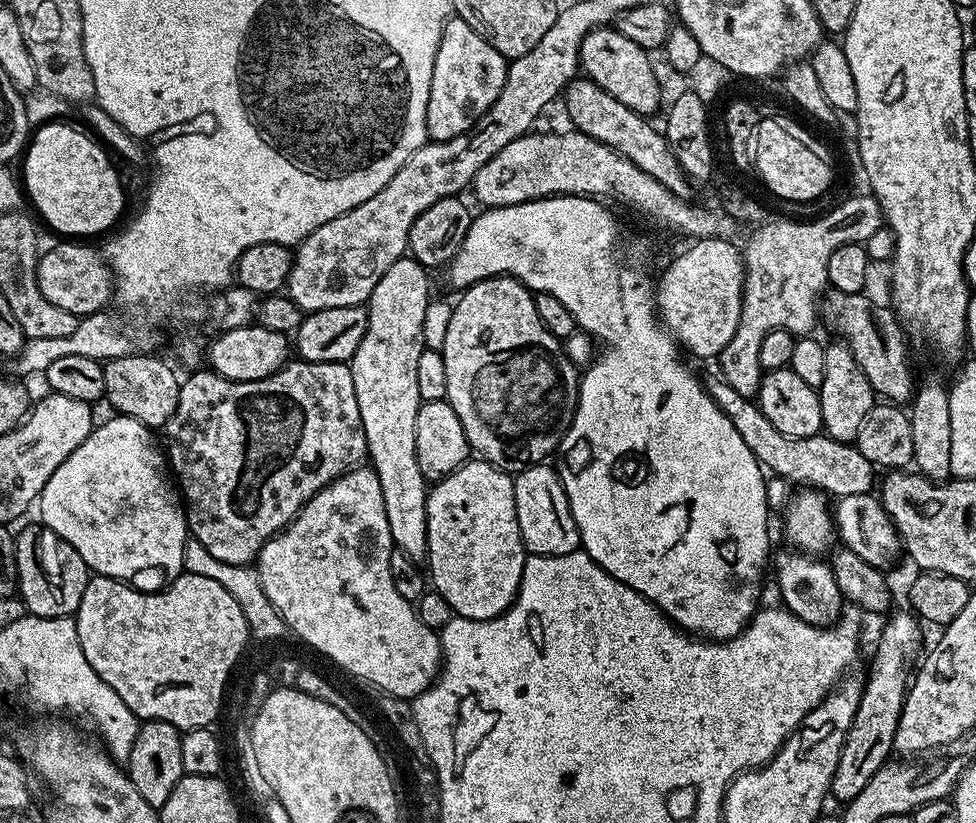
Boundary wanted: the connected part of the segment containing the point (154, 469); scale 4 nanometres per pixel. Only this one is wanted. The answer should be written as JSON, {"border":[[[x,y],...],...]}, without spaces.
{"border":[[[119,414],[113,415],[113,417],[113,420],[108,420],[105,424],[97,423],[86,438],[86,442],[82,442],[82,446],[78,446],[78,450],[74,450],[74,454],[70,454],[70,458],[66,458],[66,462],[62,462],[62,466],[58,466],[58,470],[54,470],[54,474],[50,474],[50,482],[46,482],[46,486],[40,491],[39,519],[47,528],[54,530],[54,534],[58,534],[63,540],[70,542],[70,546],[74,546],[74,550],[78,550],[82,562],[86,562],[88,569],[97,576],[108,576],[111,580],[128,582],[133,579],[131,576],[136,576],[139,572],[148,572],[151,568],[161,568],[162,571],[169,572],[169,577],[175,578],[184,572],[182,550],[190,539],[190,533],[182,497],[177,485],[170,479],[170,465],[166,459],[165,449],[162,447],[161,441],[160,444],[156,441],[157,433],[142,422]]]}

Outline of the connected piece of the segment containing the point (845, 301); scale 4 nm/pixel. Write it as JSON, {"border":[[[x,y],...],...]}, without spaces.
{"border":[[[828,290],[822,296],[822,320],[837,332],[839,339],[847,344],[854,362],[862,366],[862,374],[870,382],[877,397],[897,406],[904,406],[914,395],[912,368],[908,365],[906,333],[891,307],[875,304],[864,292],[846,294]]]}

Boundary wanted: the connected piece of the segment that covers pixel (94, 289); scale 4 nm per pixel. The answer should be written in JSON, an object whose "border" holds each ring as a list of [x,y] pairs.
{"border":[[[64,242],[68,244],[56,244],[53,248],[45,247],[40,253],[38,264],[38,286],[42,289],[49,302],[54,306],[66,310],[70,314],[79,316],[94,315],[96,312],[103,312],[108,308],[107,304],[114,300],[114,273],[105,257],[100,256],[91,248],[88,242]]]}

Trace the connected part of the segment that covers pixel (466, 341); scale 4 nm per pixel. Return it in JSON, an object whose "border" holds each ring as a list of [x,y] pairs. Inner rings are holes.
{"border":[[[492,276],[489,280],[480,280],[476,284],[463,289],[459,293],[460,301],[452,308],[448,316],[448,325],[444,328],[444,361],[446,362],[446,397],[448,405],[458,414],[458,422],[462,422],[462,430],[466,430],[469,447],[488,463],[495,465],[501,471],[519,470],[531,464],[543,463],[549,459],[560,445],[560,440],[566,434],[570,422],[576,413],[576,403],[580,397],[580,377],[576,364],[564,352],[564,345],[546,326],[542,326],[542,318],[538,318],[535,295],[525,288],[519,280],[510,276]]]}

